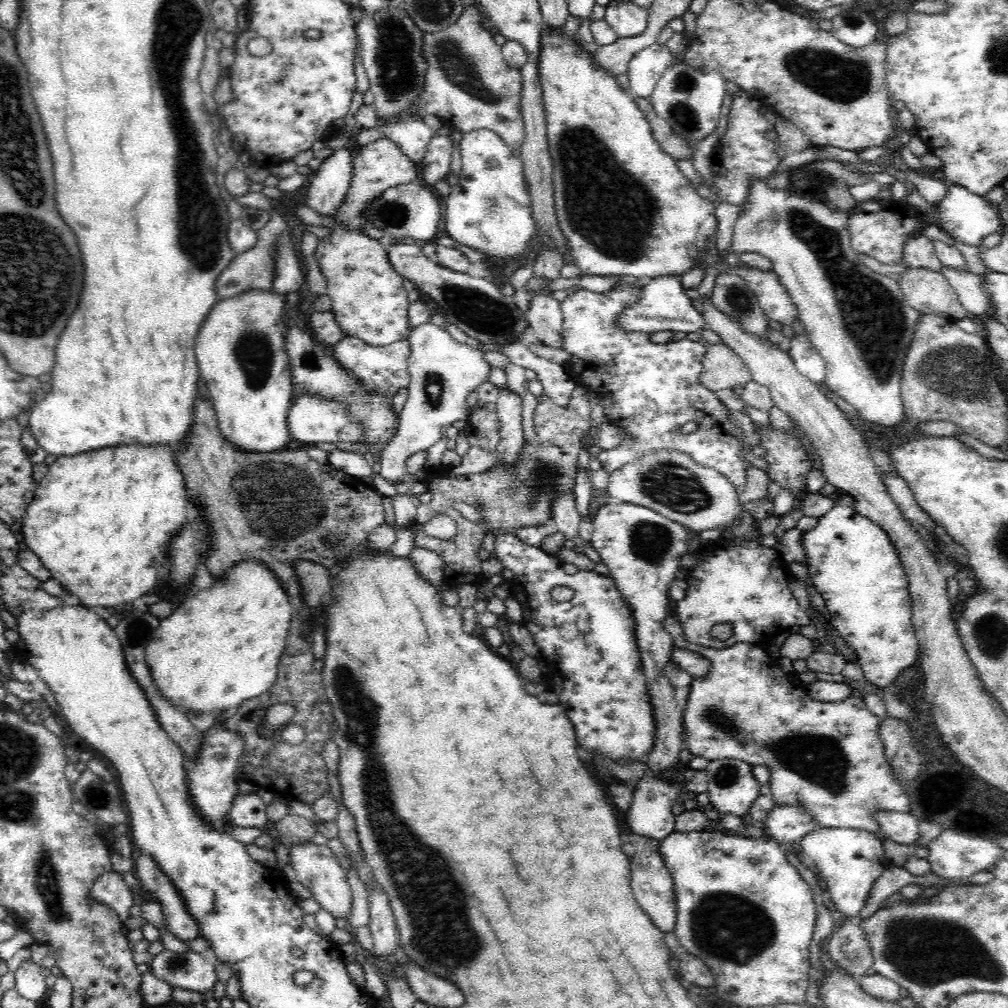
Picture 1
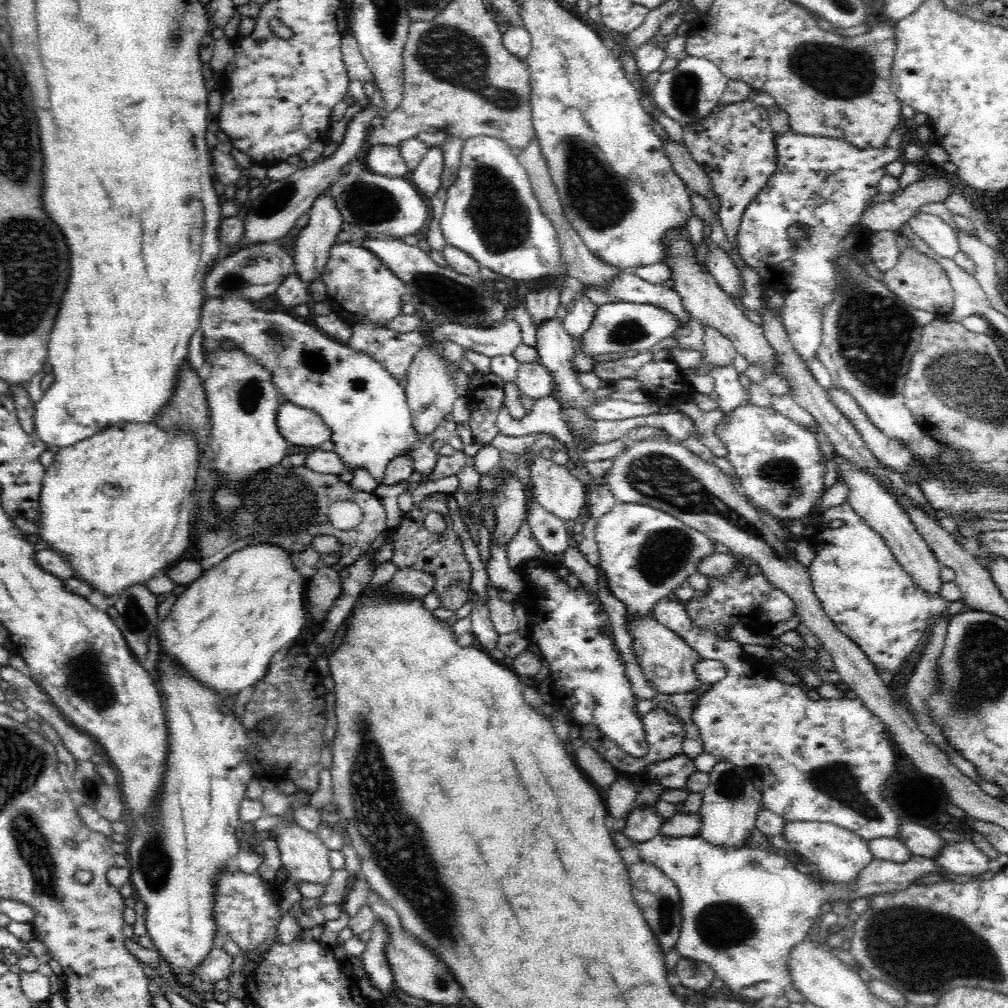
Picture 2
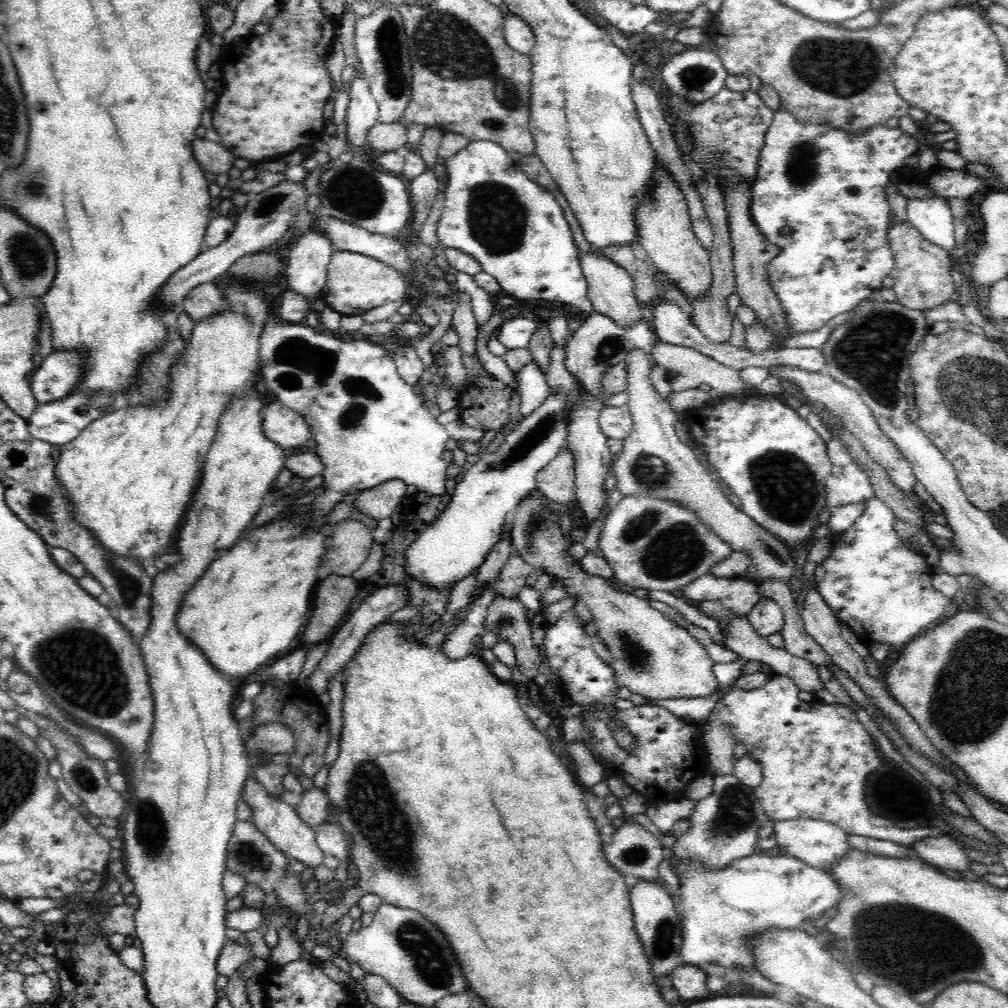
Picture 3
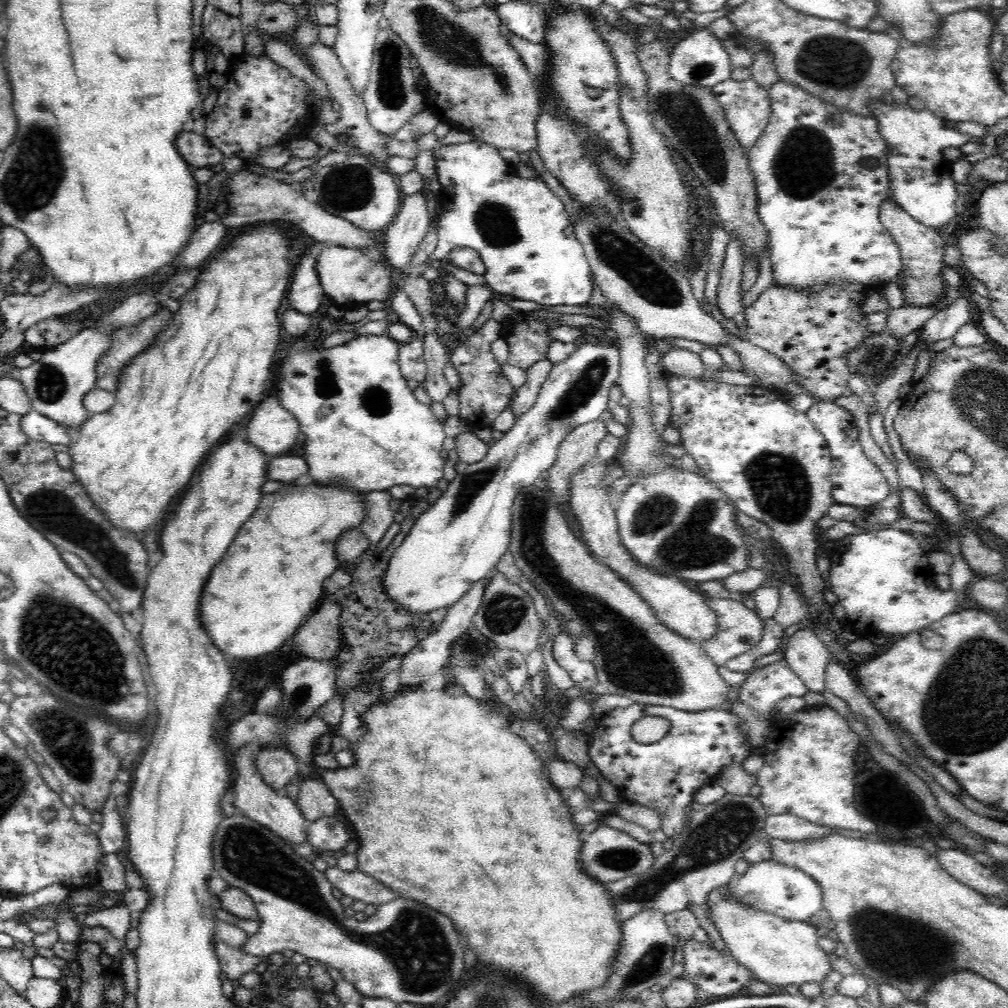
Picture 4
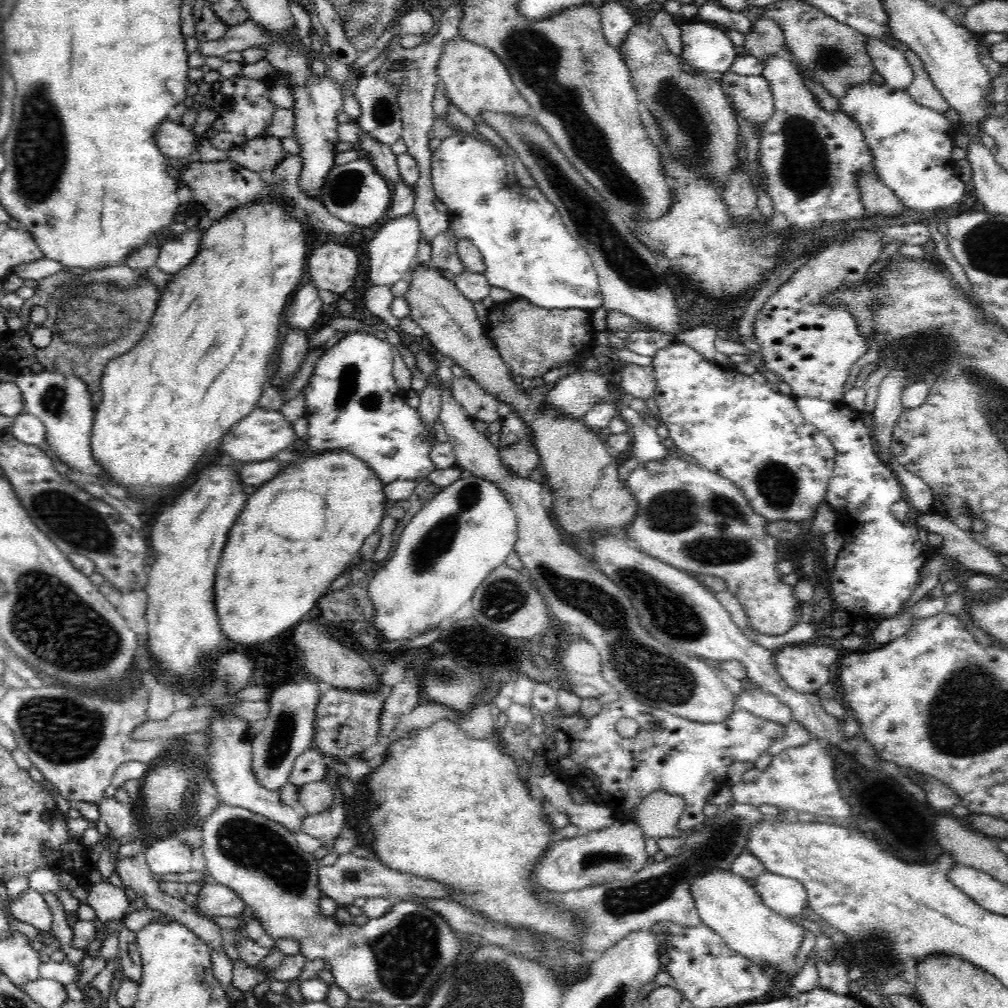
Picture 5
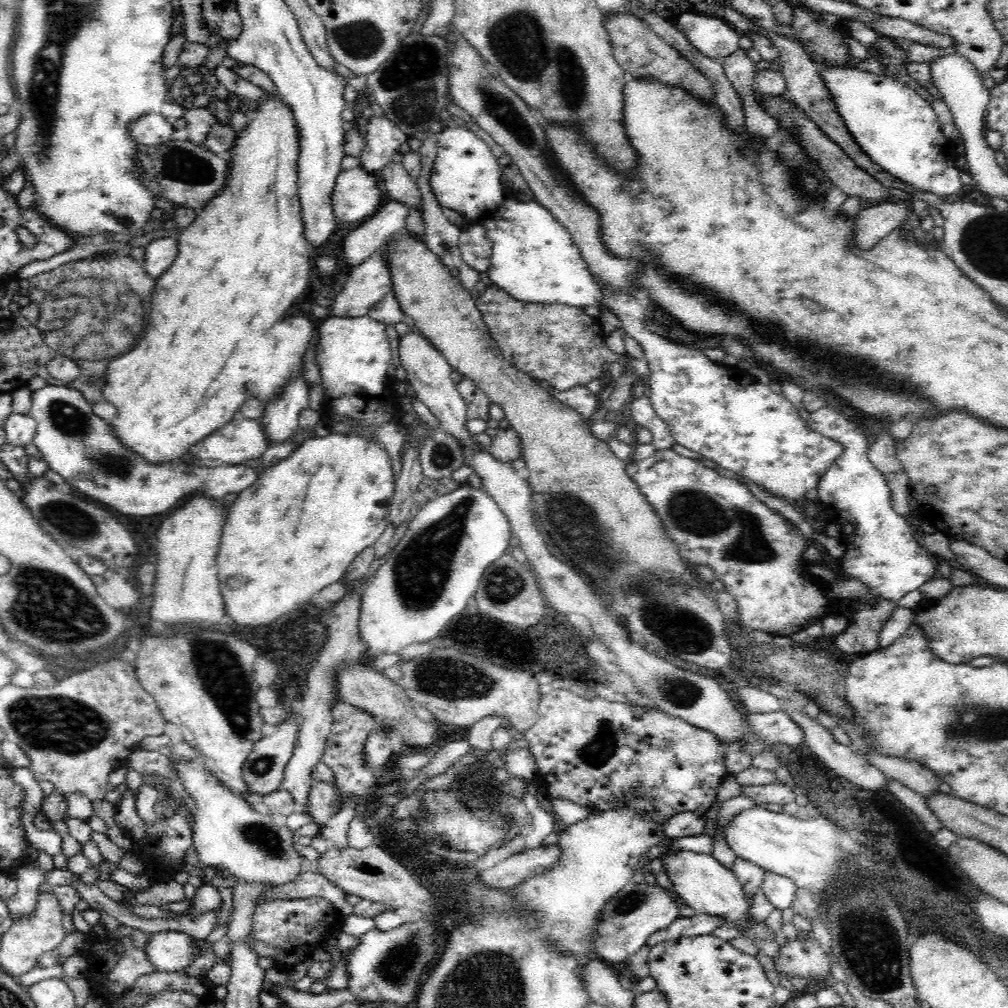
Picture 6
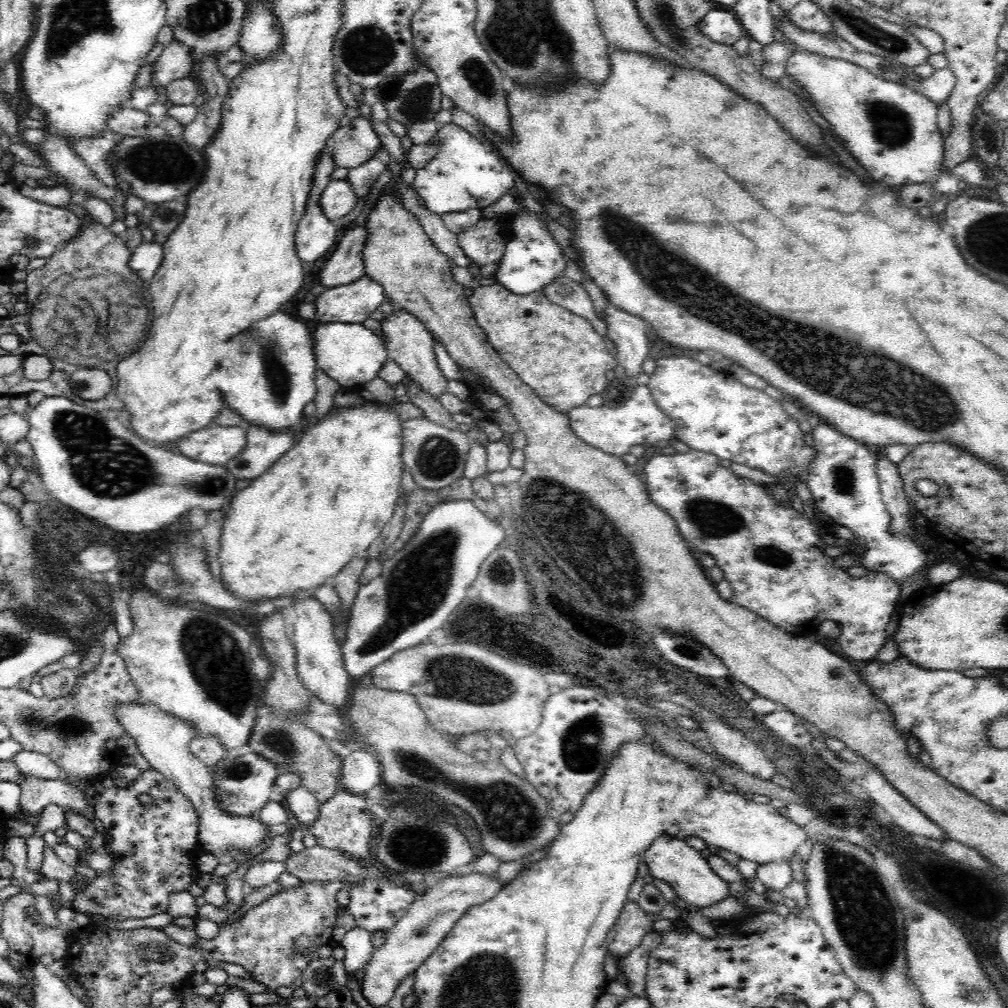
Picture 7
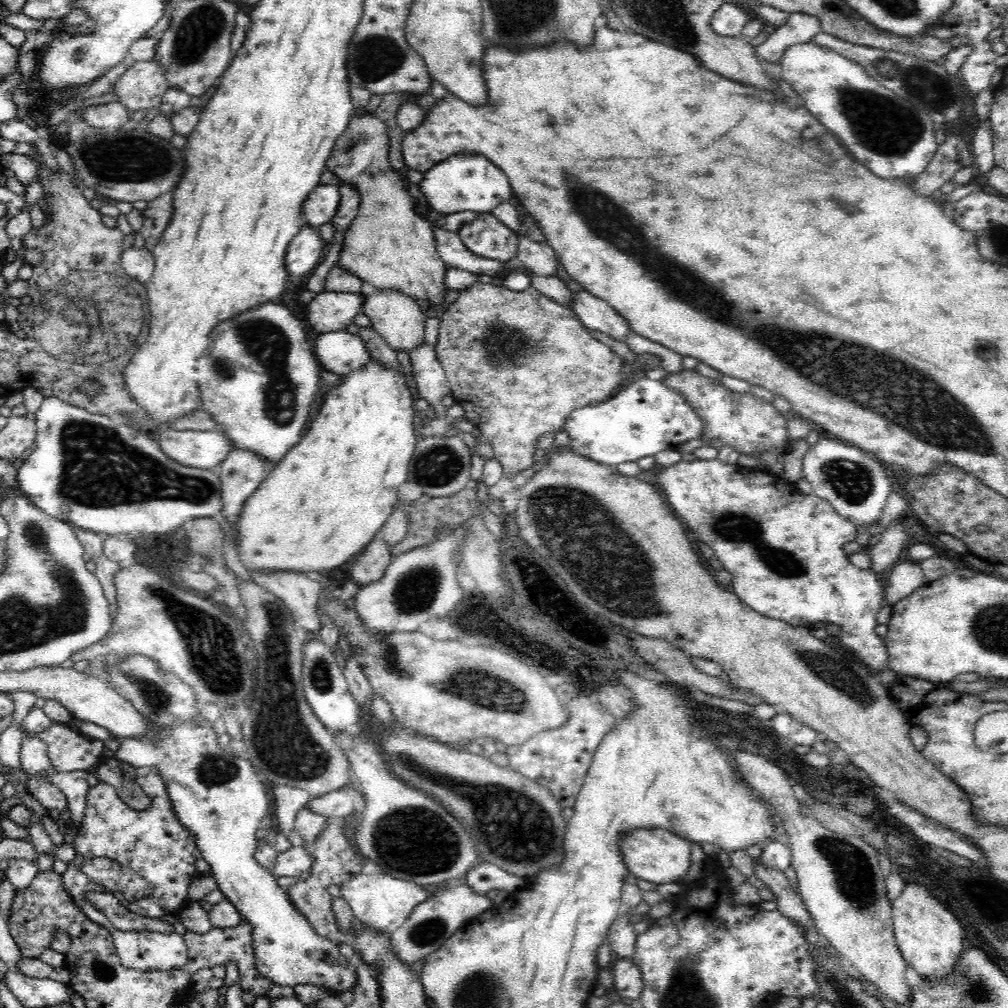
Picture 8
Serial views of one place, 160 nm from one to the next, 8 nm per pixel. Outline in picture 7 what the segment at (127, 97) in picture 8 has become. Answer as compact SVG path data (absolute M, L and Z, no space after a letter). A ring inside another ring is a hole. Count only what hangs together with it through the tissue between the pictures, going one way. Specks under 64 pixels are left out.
M172 40L164 46L161 55L156 59L153 68L153 82L150 86L160 88L160 95L164 97L165 88L172 82L188 75L194 66L192 49L178 41Z

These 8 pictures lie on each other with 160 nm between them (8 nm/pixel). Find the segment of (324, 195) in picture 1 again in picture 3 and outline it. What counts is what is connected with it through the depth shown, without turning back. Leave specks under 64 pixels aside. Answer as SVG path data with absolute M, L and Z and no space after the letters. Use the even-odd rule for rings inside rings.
M309 227L290 250L285 266L288 287L307 300L322 298L332 254L332 242L327 236Z

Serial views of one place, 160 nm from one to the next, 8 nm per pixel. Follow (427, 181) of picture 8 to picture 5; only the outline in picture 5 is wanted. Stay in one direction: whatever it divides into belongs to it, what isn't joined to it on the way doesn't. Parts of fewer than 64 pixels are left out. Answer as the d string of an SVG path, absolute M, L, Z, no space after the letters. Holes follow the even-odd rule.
M459 132L441 140L432 154L434 192L448 207L450 231L460 239L468 239L480 250L485 262L485 276L492 287L510 291L542 308L586 309L595 311L603 306L598 274L588 252L580 247L561 220L556 205L546 199L537 186L522 189L507 180L504 159L489 142Z

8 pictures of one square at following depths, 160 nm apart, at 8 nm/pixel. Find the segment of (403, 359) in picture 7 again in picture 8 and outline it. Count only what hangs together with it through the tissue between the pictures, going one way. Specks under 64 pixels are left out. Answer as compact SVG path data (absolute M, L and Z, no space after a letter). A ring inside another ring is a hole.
M396 289L379 291L378 294L364 296L362 312L370 318L372 328L388 343L394 351L406 351L410 354L424 344L425 312L415 298L398 293Z

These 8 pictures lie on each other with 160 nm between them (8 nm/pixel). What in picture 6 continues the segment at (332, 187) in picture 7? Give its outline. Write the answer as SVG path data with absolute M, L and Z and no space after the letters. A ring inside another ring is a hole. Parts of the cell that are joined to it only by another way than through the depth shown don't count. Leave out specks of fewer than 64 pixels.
M362 167L341 170L332 194L333 212L338 222L364 223L380 206L377 177Z

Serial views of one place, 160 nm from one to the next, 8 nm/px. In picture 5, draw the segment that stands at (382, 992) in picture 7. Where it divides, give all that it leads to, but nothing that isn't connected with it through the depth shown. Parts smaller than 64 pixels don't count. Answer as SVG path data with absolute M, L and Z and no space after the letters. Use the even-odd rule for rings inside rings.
M616 820L612 827L590 831L572 839L558 838L550 852L538 862L534 882L552 892L579 891L583 888L601 885L612 880L626 880L640 872L649 857L644 849L644 829L632 820Z

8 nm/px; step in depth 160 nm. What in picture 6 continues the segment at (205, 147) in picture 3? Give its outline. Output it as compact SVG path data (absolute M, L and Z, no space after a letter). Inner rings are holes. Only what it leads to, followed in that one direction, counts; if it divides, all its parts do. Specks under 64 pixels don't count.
M160 112L134 118L134 122L130 120L130 126L128 126L132 138L137 143L145 144L148 147L158 146L158 144L172 140L174 130L170 119L164 117Z

